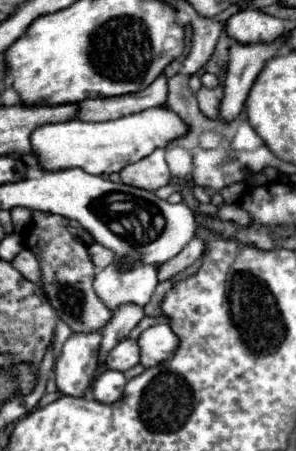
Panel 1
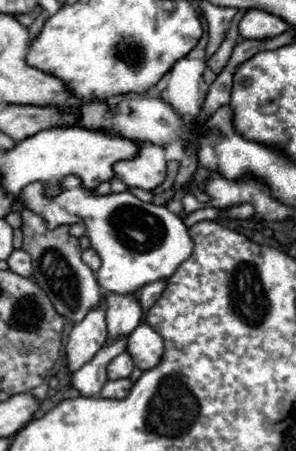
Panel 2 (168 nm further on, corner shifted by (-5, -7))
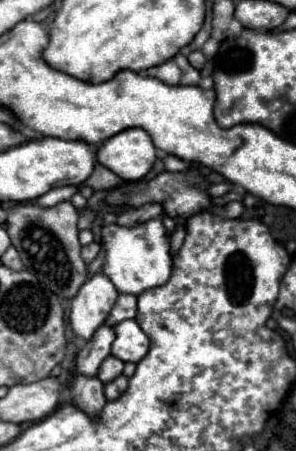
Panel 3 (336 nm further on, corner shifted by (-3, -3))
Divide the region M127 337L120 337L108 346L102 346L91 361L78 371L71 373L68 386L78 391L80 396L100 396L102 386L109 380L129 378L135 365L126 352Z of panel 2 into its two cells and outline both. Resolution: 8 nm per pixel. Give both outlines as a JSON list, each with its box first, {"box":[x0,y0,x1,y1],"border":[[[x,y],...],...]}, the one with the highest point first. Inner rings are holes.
[{"box":[67,337,127,396],"border":[[[120,337],[119,339],[117,339],[116,342],[111,343],[108,346],[102,346],[102,349],[99,349],[99,351],[96,352],[96,355],[94,355],[91,361],[88,361],[88,363],[85,363],[82,367],[80,367],[80,369],[78,369],[78,371],[71,373],[69,375],[69,378],[72,379],[72,381],[67,382],[67,385],[76,389],[80,396],[100,396],[102,386],[104,386],[104,384],[106,384],[109,381],[107,377],[108,363],[110,363],[110,361],[112,361],[114,357],[120,355],[120,353],[126,352],[126,342],[127,337]]]},{"box":[107,353,135,380],"border":[[[120,353],[117,357],[114,357],[107,366],[108,380],[129,378],[132,374],[132,370],[135,369],[135,365],[132,361],[130,354]]]}]

